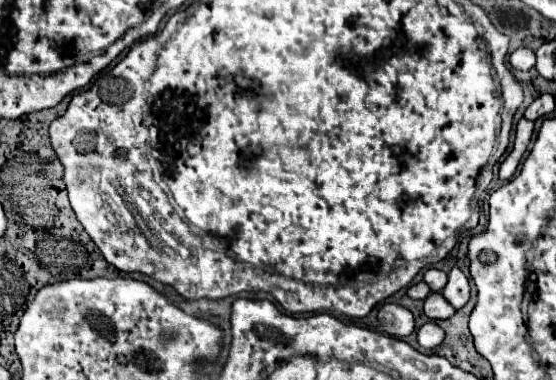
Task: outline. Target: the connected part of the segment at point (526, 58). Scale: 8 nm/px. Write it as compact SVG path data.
M517 49L509 55L509 63L513 69L529 71L535 67L535 53L531 49Z

